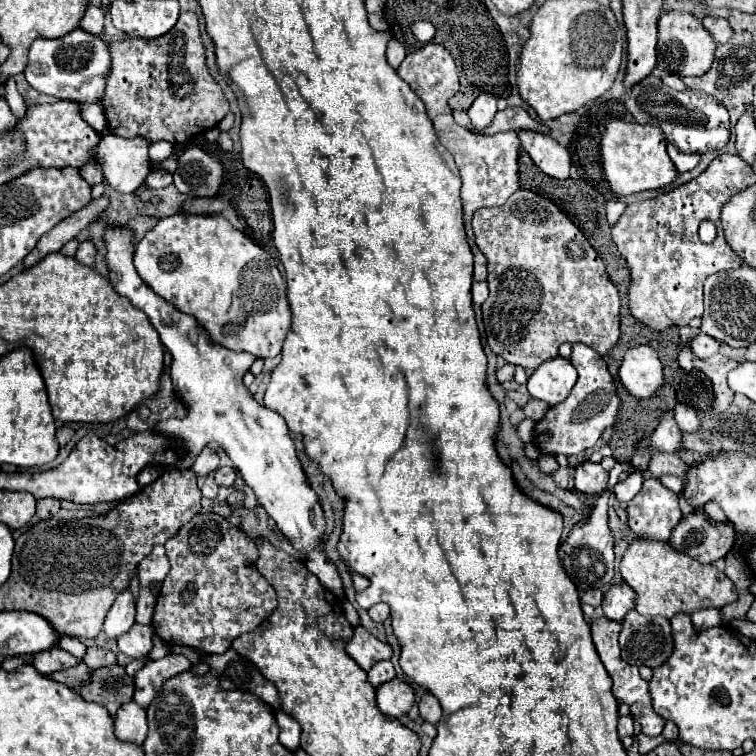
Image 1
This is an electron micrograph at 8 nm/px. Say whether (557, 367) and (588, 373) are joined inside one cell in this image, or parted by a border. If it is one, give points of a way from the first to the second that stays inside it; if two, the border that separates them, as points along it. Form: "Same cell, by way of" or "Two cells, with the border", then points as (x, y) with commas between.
Two cells, with the border (550, 407), (563, 402), (577, 383), (577, 370), (575, 370), (569, 359)

